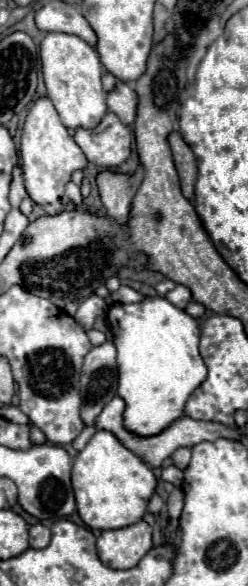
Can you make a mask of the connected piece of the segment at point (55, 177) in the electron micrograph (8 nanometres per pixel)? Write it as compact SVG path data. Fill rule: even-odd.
M36 99L26 123L22 127L22 141L20 141L20 155L22 155L22 169L24 169L24 183L30 199L38 205L48 205L58 201L64 195L64 187L70 181L76 169L84 169L86 157L82 149L74 143L66 127L62 125L54 105L48 99Z

